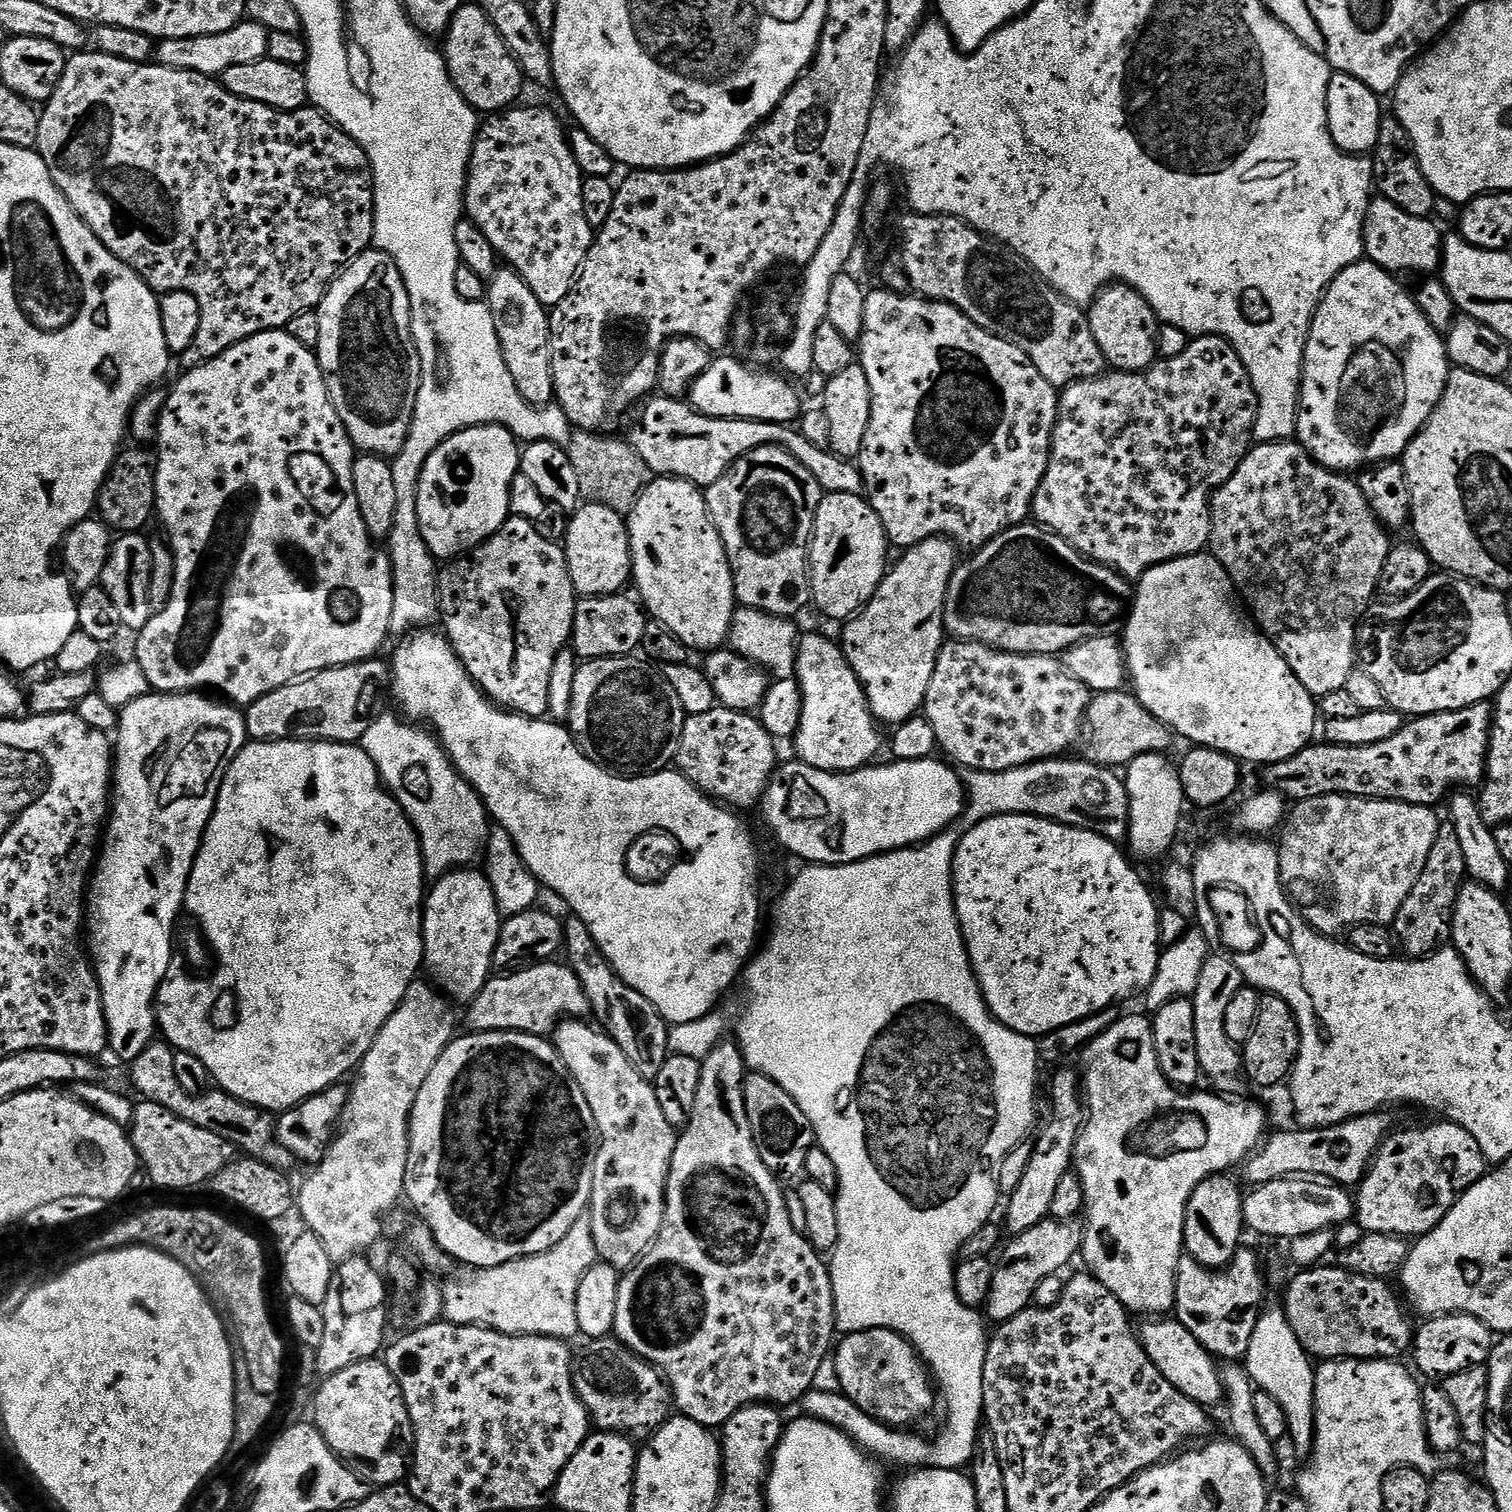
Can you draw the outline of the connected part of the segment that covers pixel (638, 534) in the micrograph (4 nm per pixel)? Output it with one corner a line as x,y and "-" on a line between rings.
653,479
631,512
627,513
626,523
628,541
632,547
632,580
647,615
658,622
666,622
666,626
670,626
670,630
682,638
689,650
719,649
723,645
720,643
729,639
738,601
732,567
712,515
708,513
704,492
689,480

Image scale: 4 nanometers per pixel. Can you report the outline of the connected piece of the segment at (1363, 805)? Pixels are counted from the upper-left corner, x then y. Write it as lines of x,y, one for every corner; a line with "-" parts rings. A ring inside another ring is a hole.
1319,796
1318,798
1301,800
1293,808
1296,809
1293,812
1291,809
1287,813
1286,823
1279,833
1279,836
1281,835
1280,840
1278,839
1280,884
1296,911
1299,912
1300,917
1314,931
1333,938
1339,937
1345,930
1359,924
1391,925
1398,910
1402,910
1402,902
1406,902
1410,890
1414,890
1414,882
1418,882
1418,874
1422,874
1422,866
1426,866
1426,858
1430,855
1430,846
1434,846
1434,838
1441,825
1441,821
1436,820
1435,814
1432,813
1435,811
1427,804
1407,804
1401,800
1369,800
1366,796

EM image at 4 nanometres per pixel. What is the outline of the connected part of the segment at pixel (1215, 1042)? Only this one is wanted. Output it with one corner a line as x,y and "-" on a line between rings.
1209,955
1206,966
1202,966
1202,975
1198,977
1198,986
1196,993
1190,997
1194,1006
1194,1035
1198,1041
1198,1062
1200,1063
1201,1073
1205,1077
1208,1076
1212,1080
1224,1080
1227,1076
1232,1076
1235,1072
1239,1073
1242,1068
1242,1052
1237,1045
1230,1042
1230,1038
1226,1038
1226,1010
1229,1003
1234,998
1234,994
1238,994
1238,990
1245,987
1246,981
1240,972
1240,967
1236,965
1235,959
1230,955
1216,956

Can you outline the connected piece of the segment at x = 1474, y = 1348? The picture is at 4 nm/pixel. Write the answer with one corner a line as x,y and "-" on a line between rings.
1457,1314
1454,1316
1433,1316
1423,1321
1424,1325
1417,1327
1414,1332
1414,1353
1416,1352
1415,1371
1421,1377
1440,1376
1447,1378
1456,1372
1465,1372
1468,1368
1479,1368
1487,1365
1488,1356
1492,1353
1494,1333
1478,1318

